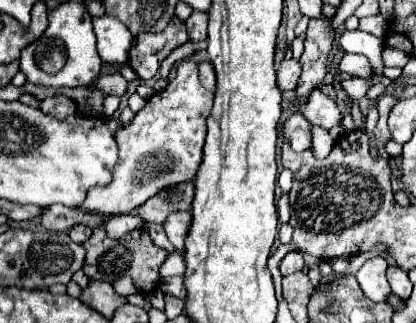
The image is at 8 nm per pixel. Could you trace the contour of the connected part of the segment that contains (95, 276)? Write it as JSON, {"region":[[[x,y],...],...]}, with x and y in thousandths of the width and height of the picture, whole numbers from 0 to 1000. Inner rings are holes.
{"region":[[[248,697],[224,709],[224,728],[200,752],[200,765],[209,777],[200,845],[219,870],[276,870],[281,858],[310,851],[339,907],[358,907],[373,895],[377,864],[382,864],[382,827],[392,820],[392,808],[406,789],[397,771],[373,765],[349,715],[339,721],[334,709],[325,709],[276,746],[267,734],[257,734]]]}

